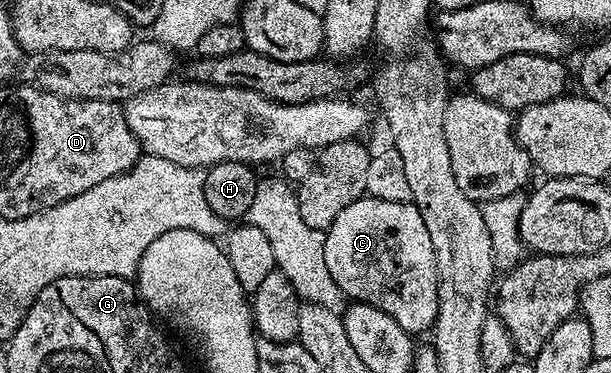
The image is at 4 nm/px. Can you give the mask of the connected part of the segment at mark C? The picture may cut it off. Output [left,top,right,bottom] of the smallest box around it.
[323,195,437,334]

